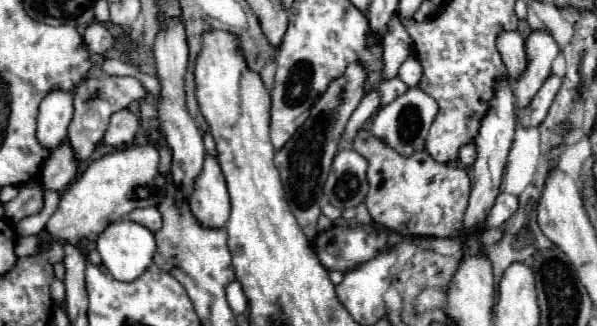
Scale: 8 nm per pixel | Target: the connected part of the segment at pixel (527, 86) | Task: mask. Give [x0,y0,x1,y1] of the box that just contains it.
[514,31,560,109]

